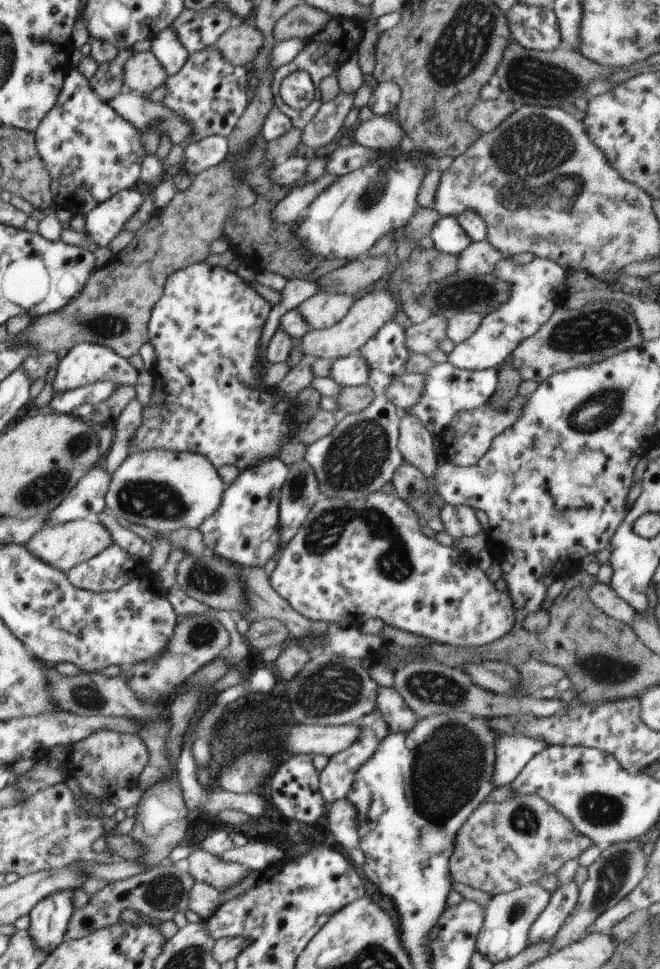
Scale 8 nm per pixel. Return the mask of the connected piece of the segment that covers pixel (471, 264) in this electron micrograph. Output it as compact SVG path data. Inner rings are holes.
M487 240L470 243L458 256L459 270L470 275L492 273L497 263L504 258L503 254Z

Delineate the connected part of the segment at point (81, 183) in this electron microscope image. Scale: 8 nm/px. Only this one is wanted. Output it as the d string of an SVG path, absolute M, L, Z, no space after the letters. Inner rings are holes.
M71 69L64 81L56 104L35 130L34 140L40 158L51 176L51 191L58 209L70 210L73 215L86 217L101 202L124 189L140 186L143 158L148 154L140 143L139 133L116 111L104 102L89 85L89 80L77 69Z

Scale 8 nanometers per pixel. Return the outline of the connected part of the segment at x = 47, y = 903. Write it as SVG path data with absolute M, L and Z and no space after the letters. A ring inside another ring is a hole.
M63 890L47 896L29 912L30 926L27 931L41 951L51 953L66 940L68 921L74 912L74 891Z

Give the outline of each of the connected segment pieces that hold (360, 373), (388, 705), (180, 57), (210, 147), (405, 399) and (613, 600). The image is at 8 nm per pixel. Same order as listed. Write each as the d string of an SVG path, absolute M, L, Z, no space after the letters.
M358 354L348 355L332 362L332 377L343 387L366 385L370 374L370 365Z
M379 688L377 708L389 731L405 733L410 731L418 722L416 713L394 688Z
M171 26L155 35L151 43L151 51L162 63L168 76L175 75L184 66L190 55Z
M210 135L199 141L192 141L184 146L185 171L190 176L200 174L207 168L220 164L229 152L226 135Z
M404 373L396 377L387 388L387 397L400 410L406 410L416 404L423 394L424 374Z
M597 582L591 586L591 601L600 607L608 616L632 626L635 610L610 585Z

